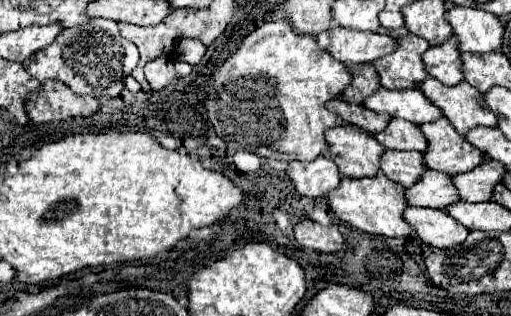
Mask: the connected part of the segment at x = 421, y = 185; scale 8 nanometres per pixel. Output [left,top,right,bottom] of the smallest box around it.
[404,169,458,209]

